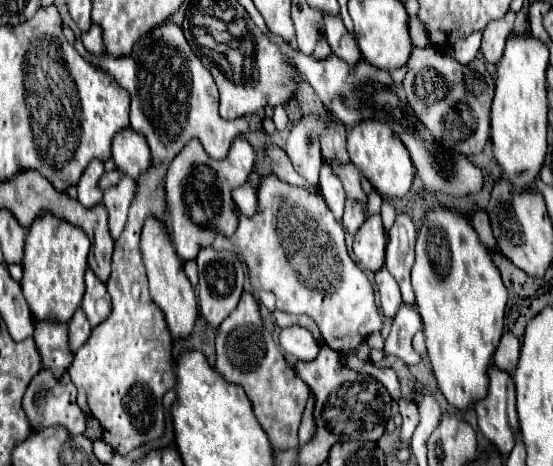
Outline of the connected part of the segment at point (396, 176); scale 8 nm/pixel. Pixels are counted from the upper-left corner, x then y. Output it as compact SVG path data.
M361 121L353 129L349 129L347 149L351 163L361 169L361 173L383 197L403 197L409 193L415 169L409 159L407 147L399 141L399 137L395 137L389 125L383 125L383 121Z

